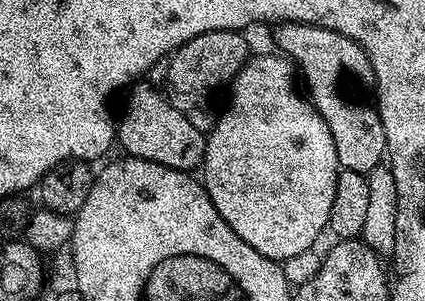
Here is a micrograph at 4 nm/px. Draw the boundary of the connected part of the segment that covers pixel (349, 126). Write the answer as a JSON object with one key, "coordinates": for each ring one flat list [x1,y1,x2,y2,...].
{"coordinates":[[283,23,276,31,276,50,293,60,313,108,323,117,323,121,327,121,327,129,331,129,338,164,346,171,368,176,369,172,382,166,387,152,383,121,376,106,361,96,364,91,374,90,373,70,367,53,355,41,351,41,351,37,319,25]]}

